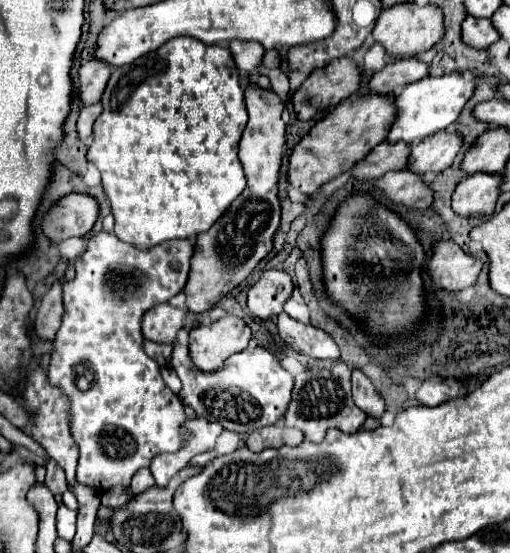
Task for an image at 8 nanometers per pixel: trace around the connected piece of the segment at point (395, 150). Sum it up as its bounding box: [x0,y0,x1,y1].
[352,143,410,179]

